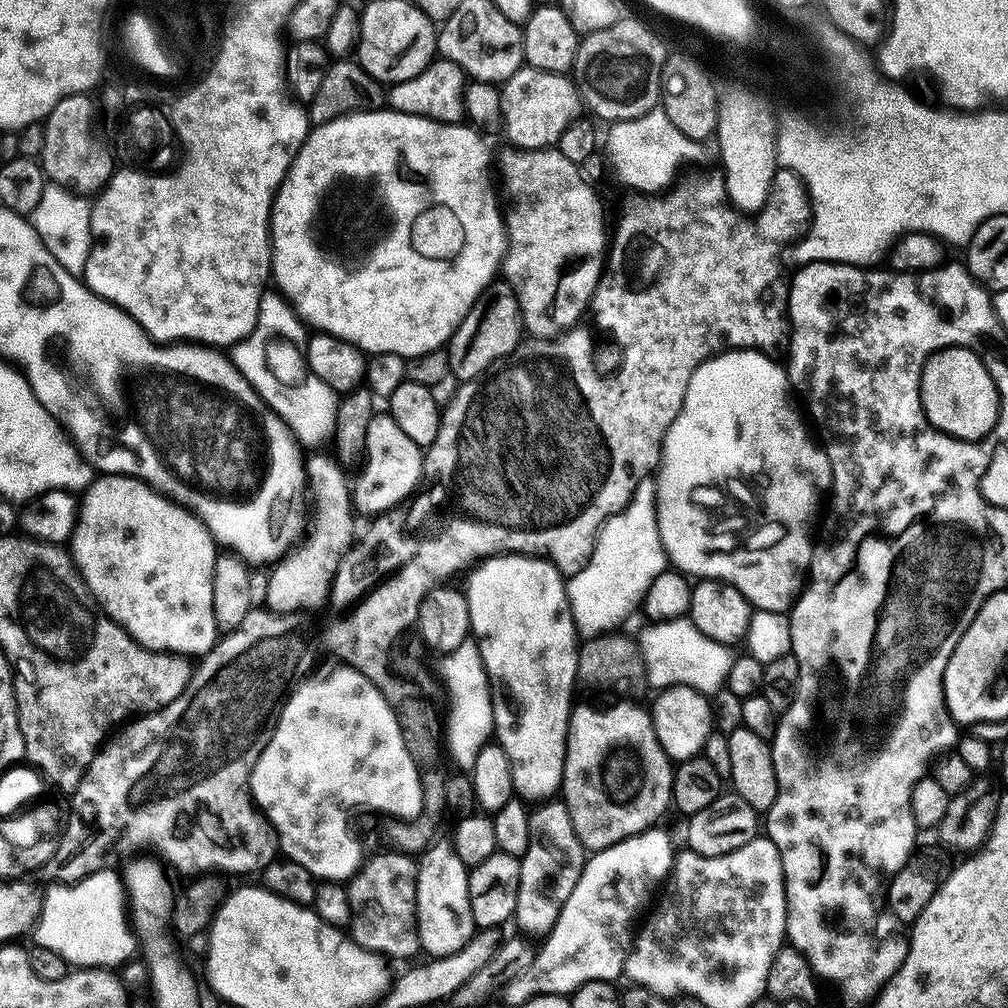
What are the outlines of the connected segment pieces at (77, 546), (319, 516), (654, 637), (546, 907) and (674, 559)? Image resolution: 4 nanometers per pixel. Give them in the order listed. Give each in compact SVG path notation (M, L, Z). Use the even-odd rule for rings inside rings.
M97 475L79 497L70 551L77 570L101 610L144 648L152 652L175 652L178 656L203 658L216 644L218 629L214 622L212 579L218 545L195 512L183 504L169 500L136 476Z
M331 455L312 456L308 460L308 488L312 491L312 529L300 545L293 547L271 569L267 607L273 612L303 613L303 608L316 608L325 603L332 578L344 555L353 547L350 480L344 477L339 463Z
M688 618L658 620L647 626L649 628L642 629L640 636L638 635L638 643L646 666L649 689L663 690L676 686L690 686L705 694L715 694L725 687L734 659L733 649L729 645L714 642L714 638L706 638L706 634L702 634L702 630L698 630L698 626L694 626Z
M552 798L533 807L528 821L530 842L524 855L519 857L520 877L514 924L521 928L521 933L530 932L536 936L551 932L566 898L574 894L574 886L578 886L578 878L584 869L586 850L578 834L574 834L574 822L570 822L568 807L559 799Z
M725 350L711 360L705 360L694 370L690 378L690 386L686 386L686 398L682 402L682 410L678 418L670 426L664 439L664 450L658 465L656 480L656 521L658 534L664 547L665 557L673 569L679 570L692 578L705 580L723 580L725 584L733 584L753 609L762 612L787 613L796 603L812 567L813 541L808 541L808 519L812 516L812 508L820 504L820 495L829 491L832 482L832 471L827 454L818 443L817 437L808 433L804 425L805 417L801 409L792 405L788 397L790 385L787 371L772 361L771 355L755 350Z

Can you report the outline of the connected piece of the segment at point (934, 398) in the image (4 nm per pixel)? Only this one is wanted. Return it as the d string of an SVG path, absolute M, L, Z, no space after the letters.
M948 347L927 359L922 372L922 402L930 422L956 437L980 437L997 421L998 394L993 379L981 359L964 347Z

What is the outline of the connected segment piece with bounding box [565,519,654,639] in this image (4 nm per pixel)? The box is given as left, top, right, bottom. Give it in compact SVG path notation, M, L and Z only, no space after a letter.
M606 520L597 532L590 562L578 574L569 577L565 585L577 633L588 639L621 627L620 624L631 614L634 606L643 601L643 595L653 580L652 576L644 576L644 552L624 552L624 524L612 524L612 521Z

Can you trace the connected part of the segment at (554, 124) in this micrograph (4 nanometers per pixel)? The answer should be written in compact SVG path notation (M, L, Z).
M522 67L510 79L503 81L499 94L502 129L508 135L507 143L514 148L551 148L559 145L562 130L566 130L566 126L577 120L582 112L582 101L575 83L567 75L558 72Z

